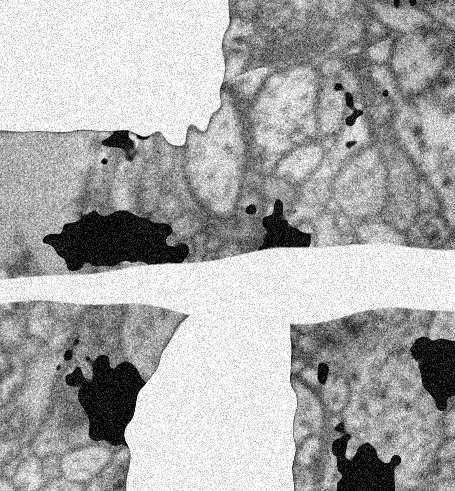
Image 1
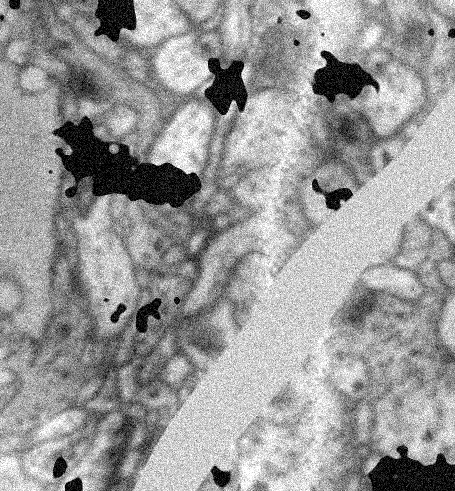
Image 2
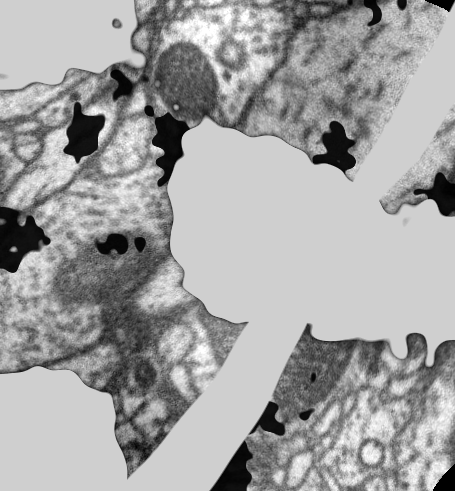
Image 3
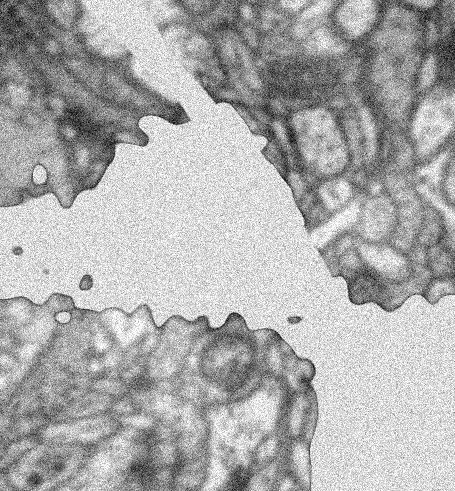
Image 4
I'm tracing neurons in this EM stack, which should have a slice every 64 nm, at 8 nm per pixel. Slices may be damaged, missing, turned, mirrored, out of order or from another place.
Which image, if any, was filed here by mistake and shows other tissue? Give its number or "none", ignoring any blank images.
3

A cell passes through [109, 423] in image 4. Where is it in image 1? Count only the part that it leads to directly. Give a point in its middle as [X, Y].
[80, 466]

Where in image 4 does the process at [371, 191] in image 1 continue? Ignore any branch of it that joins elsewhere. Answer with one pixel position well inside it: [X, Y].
[378, 218]

